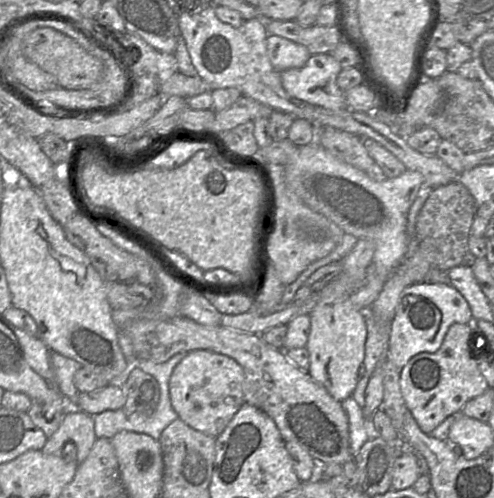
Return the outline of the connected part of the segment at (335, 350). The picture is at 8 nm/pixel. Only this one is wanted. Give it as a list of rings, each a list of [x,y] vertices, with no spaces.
[[[349,297],[338,302],[318,303],[309,314],[310,332],[308,374],[339,402],[352,396],[358,382],[358,369],[364,361],[367,338],[366,311],[354,308]]]

